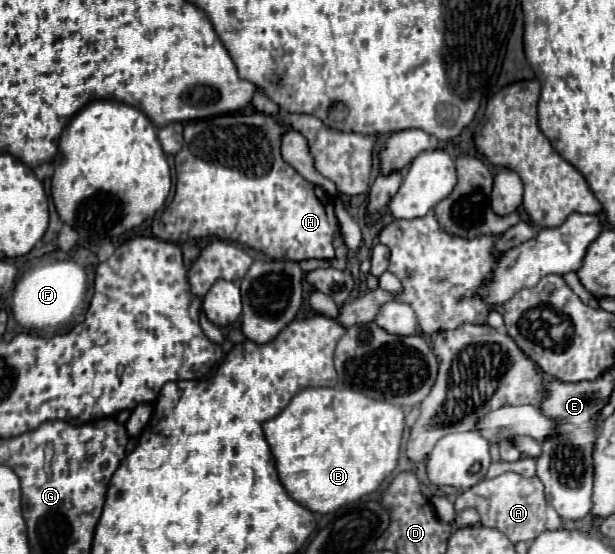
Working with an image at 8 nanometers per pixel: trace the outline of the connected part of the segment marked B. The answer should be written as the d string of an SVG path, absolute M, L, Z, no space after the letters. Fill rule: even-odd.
M310 387L292 397L286 409L264 423L288 495L314 513L332 513L376 491L396 469L404 435L404 409L352 389Z

